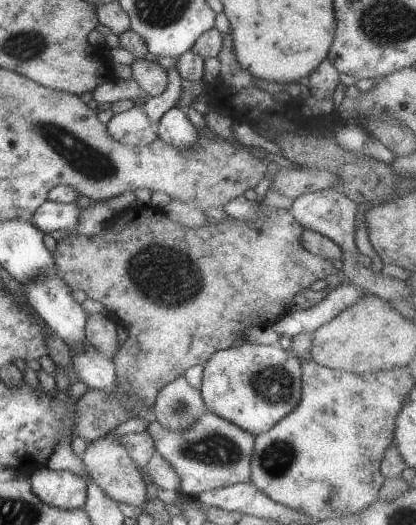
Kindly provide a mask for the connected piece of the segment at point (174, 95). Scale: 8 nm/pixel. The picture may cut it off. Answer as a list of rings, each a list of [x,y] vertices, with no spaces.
[[[175,65],[166,69],[166,76],[168,77],[166,89],[158,95],[148,97],[141,107],[148,117],[149,125],[155,127],[163,113],[172,108],[181,96],[182,79]]]

